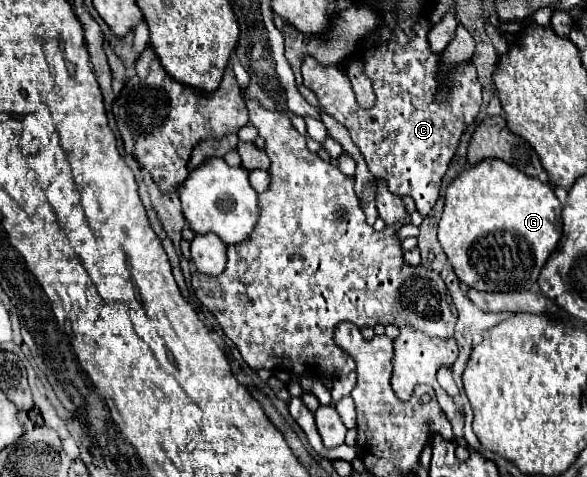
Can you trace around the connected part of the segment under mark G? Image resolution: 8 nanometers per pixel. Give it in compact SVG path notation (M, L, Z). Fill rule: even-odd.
M483 159L463 169L445 191L445 207L439 221L439 243L453 265L457 277L467 287L479 291L531 289L547 257L561 239L561 203L551 185L529 177L501 159Z

